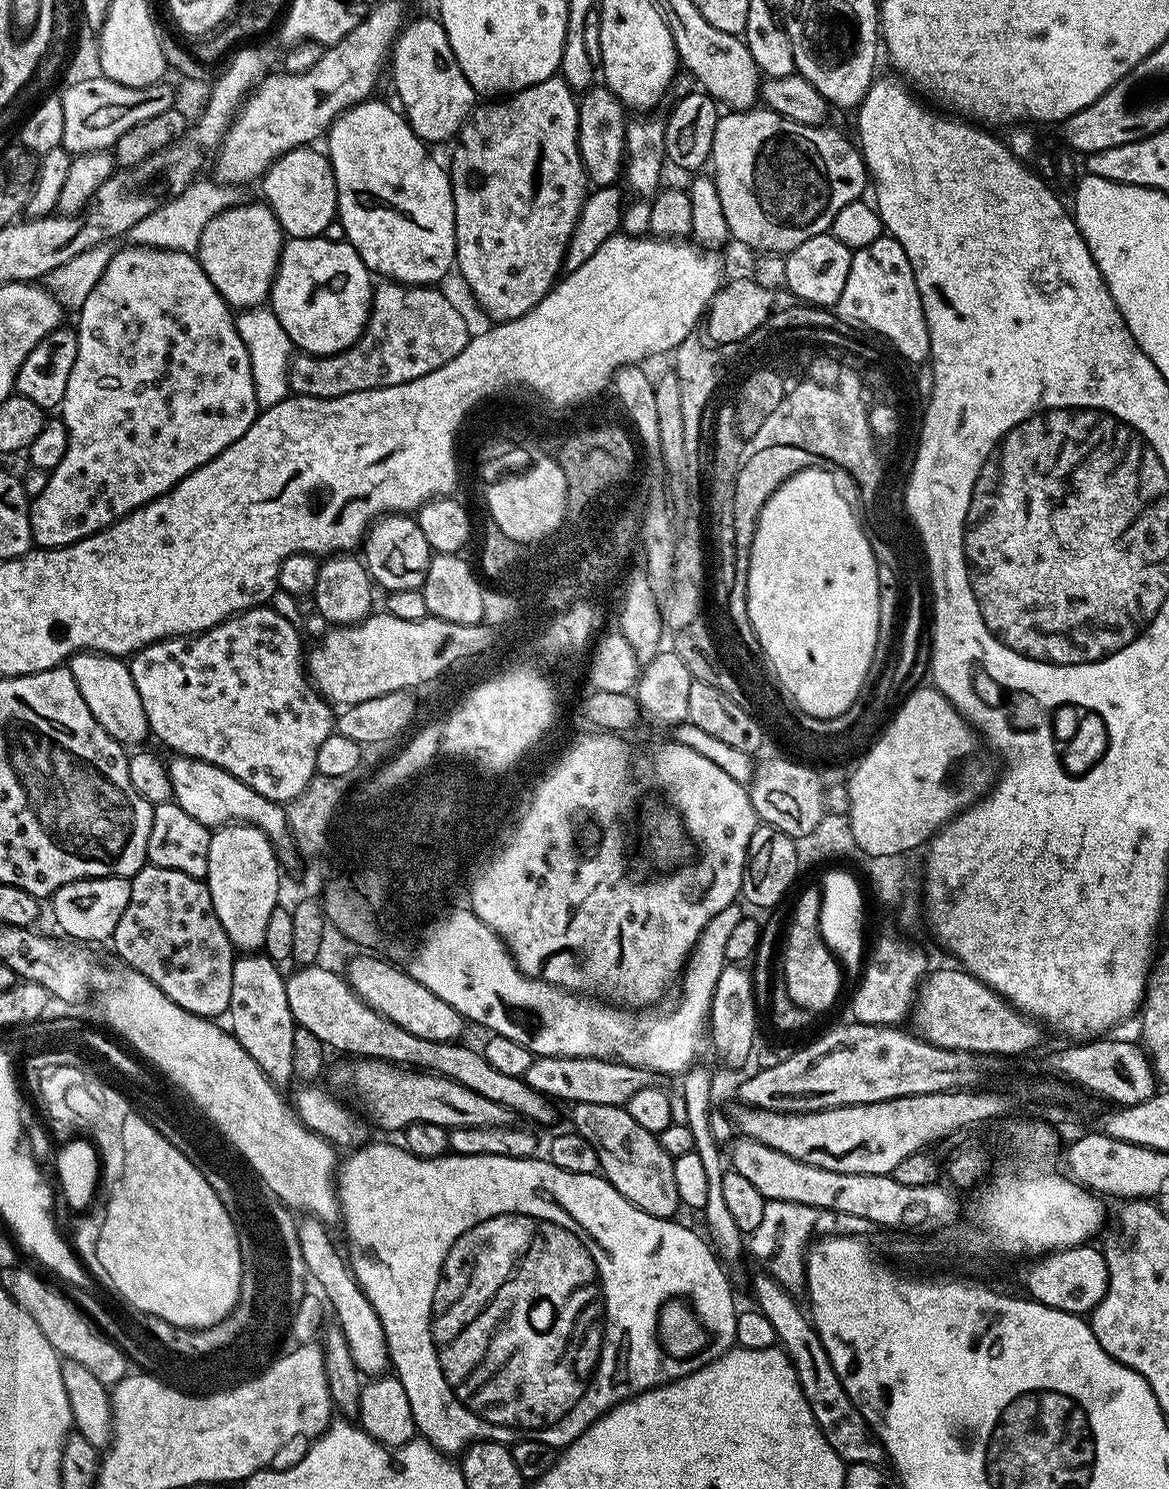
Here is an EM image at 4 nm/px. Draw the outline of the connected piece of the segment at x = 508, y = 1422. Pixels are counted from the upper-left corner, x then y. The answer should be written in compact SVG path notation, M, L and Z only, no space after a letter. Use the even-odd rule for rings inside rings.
M369 1142L363 1148L355 1149L349 1155L352 1157L345 1164L343 1161L339 1165L338 1195L340 1198L340 1214L342 1217L342 1229L344 1228L345 1234L348 1235L346 1260L350 1265L352 1275L355 1276L355 1280L362 1291L364 1291L366 1298L373 1304L373 1309L377 1312L378 1318L381 1319L386 1342L388 1343L388 1359L391 1367L394 1369L394 1375L402 1382L402 1386L406 1386L406 1398L410 1398L410 1410L414 1414L416 1431L423 1439L429 1440L438 1451L445 1454L456 1454L452 1452L460 1454L477 1442L491 1441L494 1444L511 1446L519 1440L533 1440L539 1444L549 1444L551 1448L563 1450L568 1445L573 1444L600 1416L605 1416L610 1409L622 1403L623 1400L631 1400L632 1397L644 1392L644 1384L656 1384L659 1381L667 1382L682 1378L686 1374L694 1374L702 1366L706 1366L710 1362L714 1362L719 1356L723 1356L729 1348L736 1344L738 1307L736 1308L736 1300L732 1297L732 1284L728 1281L727 1274L723 1272L722 1269L724 1268L721 1261L718 1259L716 1252L710 1247L709 1241L703 1235L700 1237L698 1233L691 1232L686 1225L675 1224L677 1222L675 1219L660 1220L658 1217L646 1214L640 1208L636 1208L610 1181L605 1180L603 1175L570 1174L570 1170L562 1170L558 1166L554 1166L551 1160L547 1158L523 1160L522 1158L502 1158L501 1156L458 1156L455 1154L445 1154L434 1158L418 1158L415 1154L408 1151L407 1147L401 1146L399 1143L397 1144L375 1144L375 1142ZM535 1211L536 1216L543 1214L549 1215L550 1218L558 1218L560 1220L560 1230L571 1230L575 1233L574 1241L570 1242L570 1246L574 1246L574 1250L568 1252L568 1241L563 1240L561 1236L557 1236L555 1231L544 1231L544 1240L540 1240L540 1244L536 1244L536 1248L532 1248L532 1256L528 1256L528 1262L523 1263L522 1284L540 1284L540 1290L566 1287L567 1280L574 1278L574 1276L570 1276L570 1270L574 1266L574 1256L586 1254L590 1264L592 1264L592 1276L586 1276L584 1278L586 1282L576 1284L570 1292L578 1294L582 1290L592 1290L590 1284L594 1284L594 1282L598 1282L598 1286L602 1286L604 1305L600 1310L600 1323L595 1324L594 1330L588 1332L588 1334L580 1332L576 1344L564 1344L564 1340L562 1340L562 1350L558 1348L558 1344L550 1344L548 1348L544 1344L542 1346L534 1344L534 1348L530 1348L532 1346L530 1342L526 1342L526 1340L520 1342L518 1340L518 1346L514 1346L511 1352L506 1352L504 1342L488 1342L488 1346L486 1346L484 1338L480 1338L480 1340L476 1338L474 1340L474 1346L476 1346L476 1350L474 1350L476 1358L474 1360L478 1360L476 1366L472 1366L468 1378L460 1378L460 1382L450 1382L448 1384L442 1374L442 1366L440 1365L438 1348L436 1352L436 1344L440 1344L439 1346L452 1344L458 1338L458 1334L468 1331L470 1322L474 1322L474 1318L478 1318L478 1314L482 1314L486 1310L486 1306L489 1304L488 1296L491 1296L492 1292L495 1292L496 1288L499 1287L501 1280L504 1276L507 1276L508 1269L512 1267L512 1260L516 1259L516 1256L519 1256L521 1252L524 1252L524 1248L528 1246L528 1241L532 1236L532 1228L529 1223L521 1219L513 1219L512 1214L513 1212L530 1212L533 1214ZM471 1228L476 1229L452 1252L452 1247ZM594 1264L598 1266L599 1276L594 1276ZM435 1300L436 1313L432 1316L432 1303ZM612 1311L620 1319L620 1324L609 1324L614 1318ZM494 1366L496 1368L512 1368L512 1404L508 1404L508 1400L504 1400L504 1384L500 1384L500 1380L492 1380L492 1424L485 1425L477 1417L470 1417L466 1410L462 1410L462 1402L458 1402L458 1398L466 1398L484 1378L490 1376Z

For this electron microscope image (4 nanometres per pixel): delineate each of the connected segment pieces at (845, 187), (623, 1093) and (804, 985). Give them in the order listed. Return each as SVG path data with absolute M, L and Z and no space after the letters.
M757 106L751 110L728 110L716 121L714 130L714 146L712 147L712 158L710 161L711 171L718 186L718 198L722 201L722 212L726 214L726 226L728 235L733 241L745 244L748 248L757 248L760 254L787 254L794 251L806 238L823 236L831 229L834 218L838 218L838 210L842 206L850 206L850 202L861 199L865 195L864 187L869 187L870 177L868 169L864 166L864 158L860 155L860 149L855 143L852 144L833 126L806 126L793 120L788 120L785 116L779 116L776 112L769 112L763 106Z
M537 1056L532 1068L522 1078L524 1083L538 1090L553 1102L568 1100L569 1105L595 1102L597 1106L626 1106L640 1090L657 1087L661 1073L638 1066L621 1064L619 1060L570 1058L569 1056Z
M819 887L808 888L797 898L792 921L788 924L788 937L784 940L784 968L782 968L782 974L786 978L786 988L790 990L790 998L794 998L798 1006L813 1014L819 1014L835 1006L836 999L840 996L840 978L842 979L841 964L823 941L819 930L819 908Z

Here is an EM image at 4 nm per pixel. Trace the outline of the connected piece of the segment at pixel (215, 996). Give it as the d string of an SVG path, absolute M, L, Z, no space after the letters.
M145 863L143 870L138 875L131 877L130 902L126 902L126 910L122 910L122 918L118 918L118 926L114 930L110 941L111 947L116 947L116 952L128 963L127 967L131 971L142 974L162 990L166 998L170 998L182 1010L192 1012L196 1016L207 1016L209 1018L220 1018L228 1012L230 1006L231 970L234 961L234 949L226 930L222 930L222 922L218 922L218 914L214 914L214 902L210 898L210 890L204 880L190 878L190 874L182 874L182 870L166 870L162 866L154 866Z

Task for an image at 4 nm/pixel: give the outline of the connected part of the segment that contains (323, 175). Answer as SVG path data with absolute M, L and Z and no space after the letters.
M305 146L288 151L275 160L260 180L265 203L277 216L284 234L291 239L321 236L337 217L337 184L332 164L323 151L314 149Z

